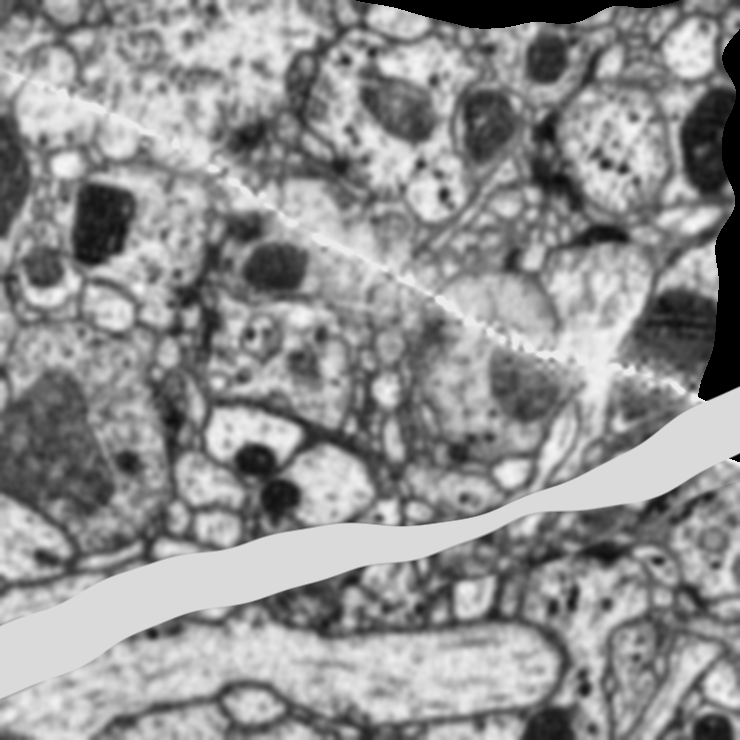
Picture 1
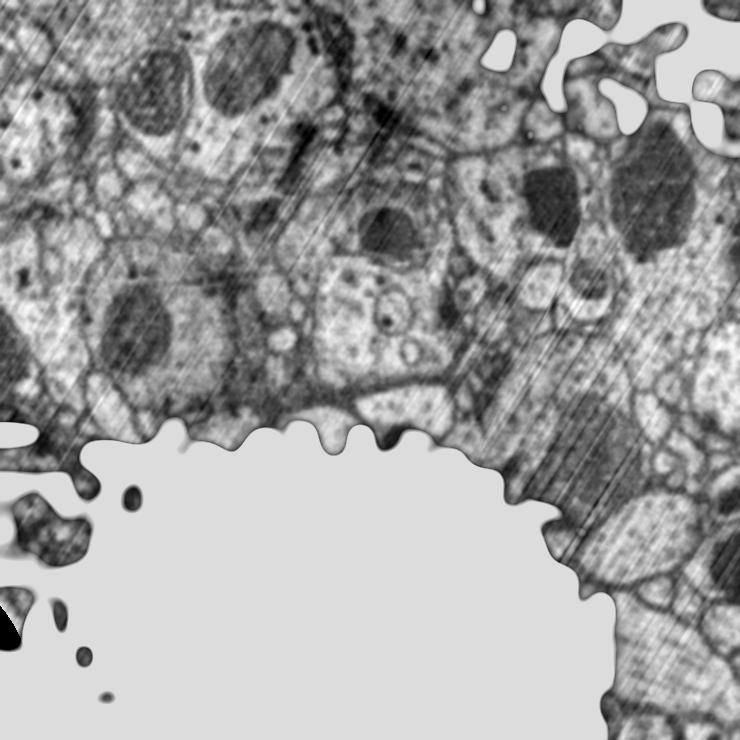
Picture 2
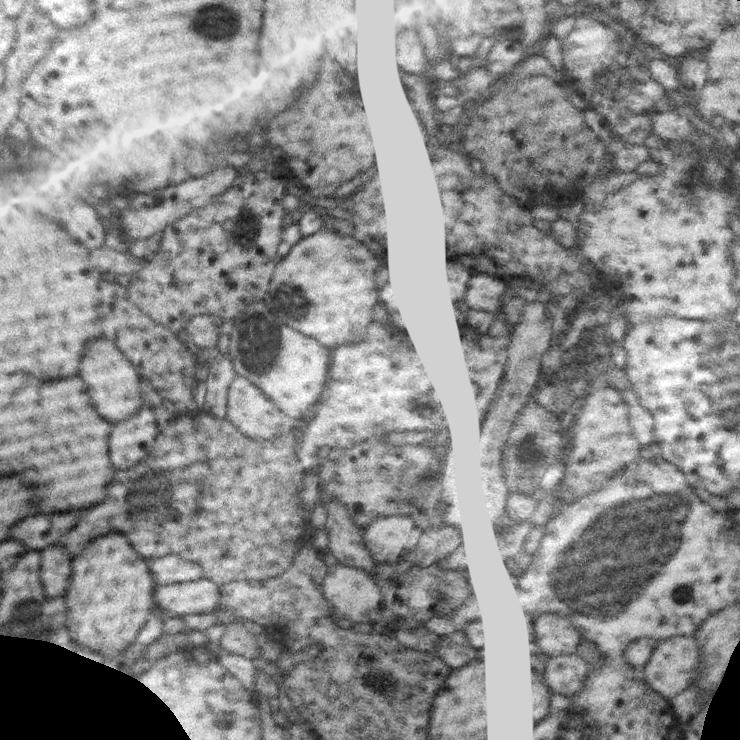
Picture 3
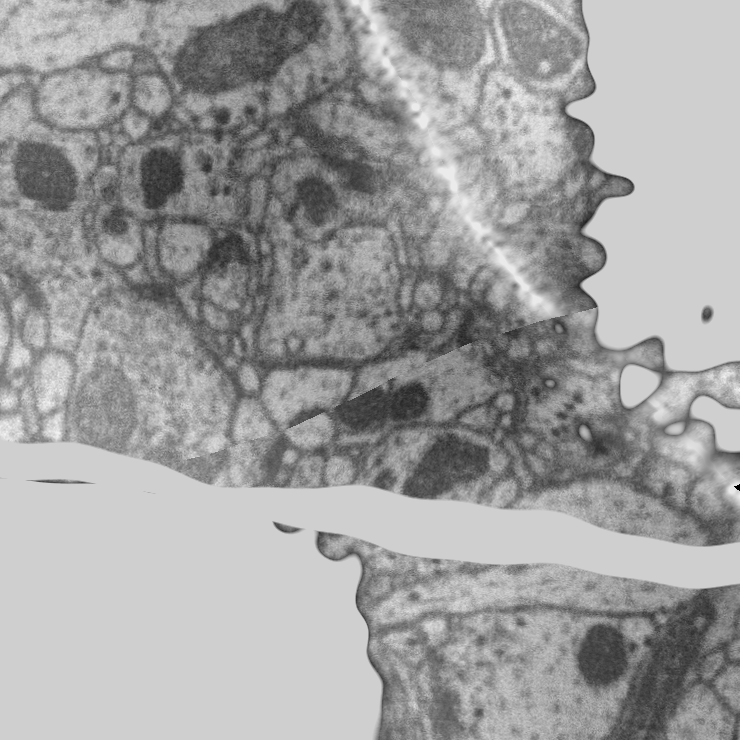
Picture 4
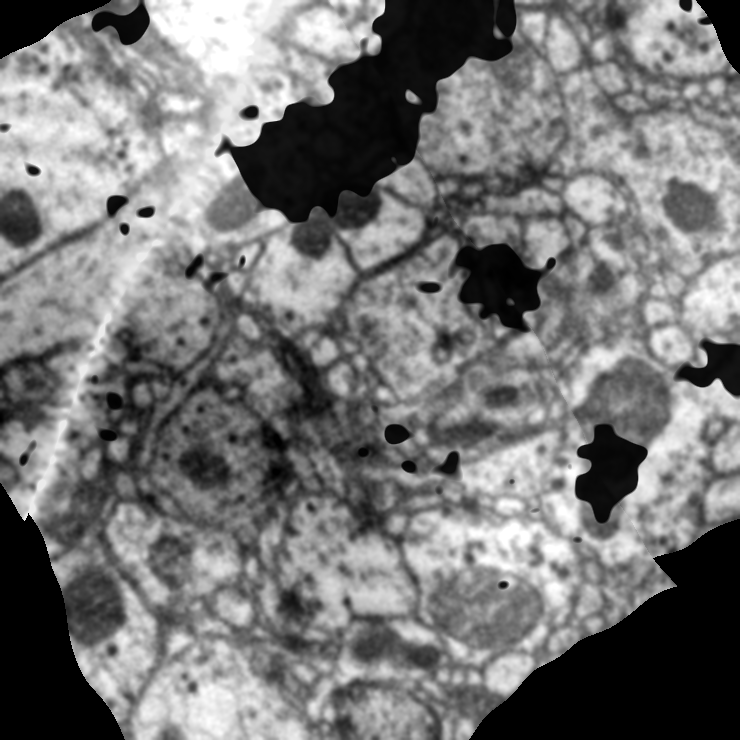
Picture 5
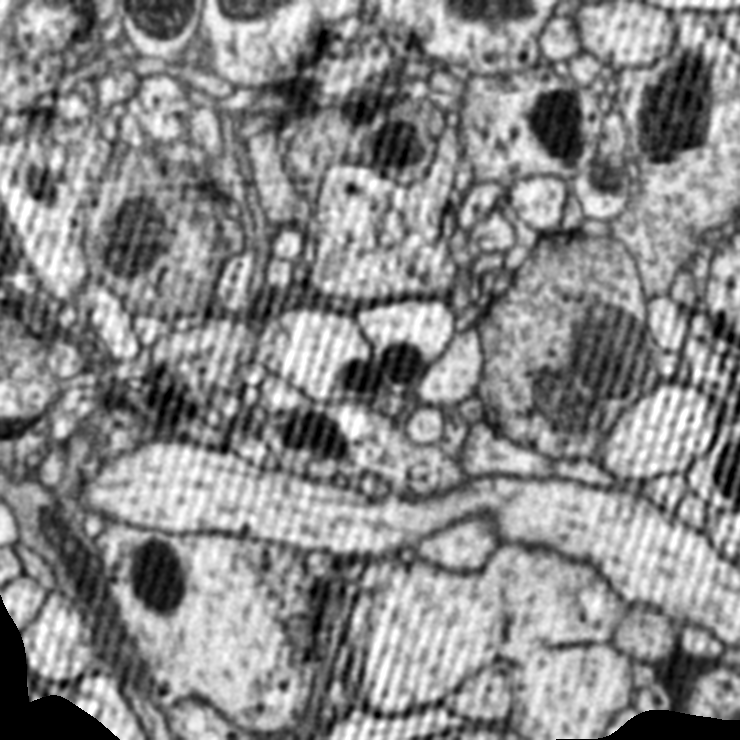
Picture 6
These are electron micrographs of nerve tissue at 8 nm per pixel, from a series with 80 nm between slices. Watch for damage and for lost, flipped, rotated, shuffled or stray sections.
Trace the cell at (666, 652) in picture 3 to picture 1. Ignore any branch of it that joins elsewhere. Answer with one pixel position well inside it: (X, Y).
(65, 8)

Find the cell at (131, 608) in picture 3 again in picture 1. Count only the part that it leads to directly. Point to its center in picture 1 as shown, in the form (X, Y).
(2, 536)

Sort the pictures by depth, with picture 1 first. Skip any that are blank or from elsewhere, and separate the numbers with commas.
1, 2, 6, 4, 5, 3

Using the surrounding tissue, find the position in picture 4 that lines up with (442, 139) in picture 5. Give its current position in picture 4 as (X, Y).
(202, 400)

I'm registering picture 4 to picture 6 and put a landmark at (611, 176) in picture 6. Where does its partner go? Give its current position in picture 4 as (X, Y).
(108, 222)

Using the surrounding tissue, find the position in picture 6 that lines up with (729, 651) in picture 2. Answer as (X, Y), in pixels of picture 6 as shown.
(730, 554)

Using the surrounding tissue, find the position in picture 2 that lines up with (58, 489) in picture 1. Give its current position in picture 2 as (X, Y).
(580, 491)

